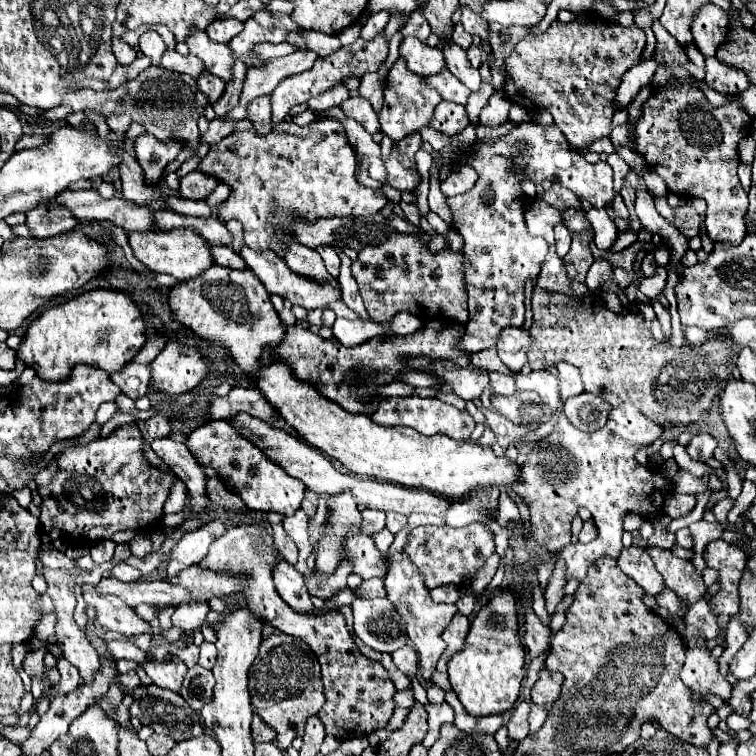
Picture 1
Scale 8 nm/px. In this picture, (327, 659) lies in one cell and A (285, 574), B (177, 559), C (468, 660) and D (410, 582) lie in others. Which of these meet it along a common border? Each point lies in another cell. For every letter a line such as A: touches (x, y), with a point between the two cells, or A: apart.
A: touches (278, 592)
B: touches (211, 543)
C: apart
D: apart

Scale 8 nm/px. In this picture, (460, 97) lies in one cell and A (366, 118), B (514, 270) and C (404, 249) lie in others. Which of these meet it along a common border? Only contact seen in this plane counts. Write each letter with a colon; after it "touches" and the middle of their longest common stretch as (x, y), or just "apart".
A: apart
B: apart
C: apart

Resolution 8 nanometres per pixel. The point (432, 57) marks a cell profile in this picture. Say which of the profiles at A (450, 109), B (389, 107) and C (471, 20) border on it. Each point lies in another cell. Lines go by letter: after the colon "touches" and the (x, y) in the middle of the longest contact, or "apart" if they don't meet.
A: apart
B: touches (410, 69)
C: apart

